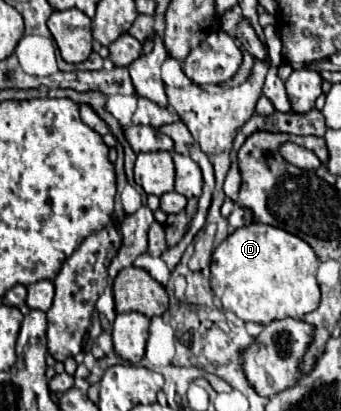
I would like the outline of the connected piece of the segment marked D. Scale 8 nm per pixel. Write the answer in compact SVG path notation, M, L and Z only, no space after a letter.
M249 224L229 234L213 252L211 288L221 300L223 310L235 314L243 322L269 324L281 318L303 318L319 306L317 284L319 258L313 248L269 224Z

